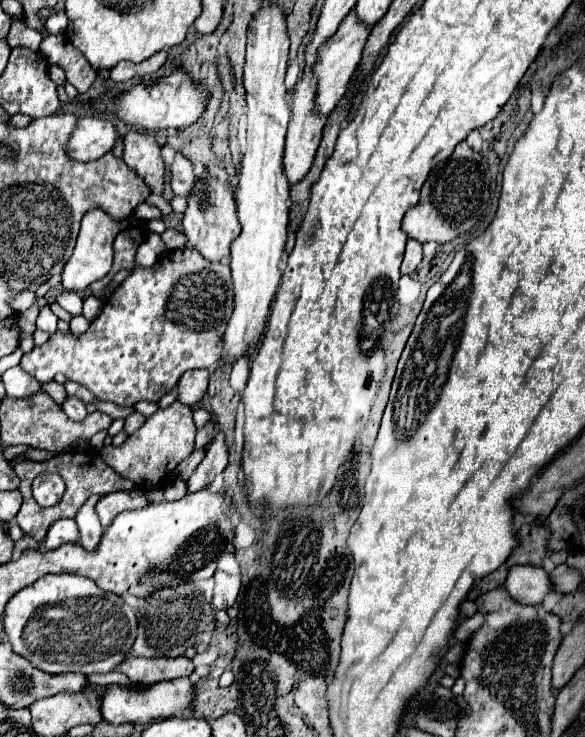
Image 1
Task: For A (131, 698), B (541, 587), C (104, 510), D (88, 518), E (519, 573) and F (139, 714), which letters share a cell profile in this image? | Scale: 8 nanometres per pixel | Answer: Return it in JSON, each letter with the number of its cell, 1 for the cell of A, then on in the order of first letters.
{"A":1,"B":2,"C":3,"D":4,"E":2,"F":1}

